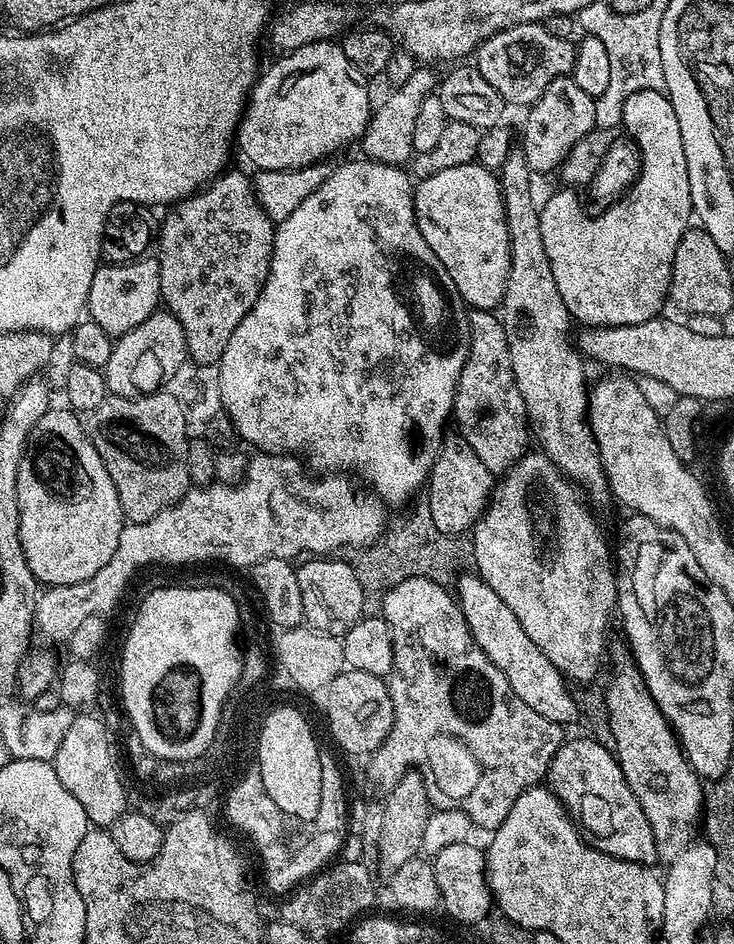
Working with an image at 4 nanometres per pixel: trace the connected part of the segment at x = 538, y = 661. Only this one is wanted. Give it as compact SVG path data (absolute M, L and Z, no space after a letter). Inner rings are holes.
M478 574L472 576L461 575L454 584L454 595L459 603L462 614L466 618L466 626L478 642L478 646L506 674L506 682L510 682L510 690L535 710L542 714L542 718L550 718L550 722L561 726L568 726L568 723L579 714L580 708L572 697L569 681L561 675L550 658L530 642L526 630L522 630L522 622L514 618L510 606L490 590L490 586Z

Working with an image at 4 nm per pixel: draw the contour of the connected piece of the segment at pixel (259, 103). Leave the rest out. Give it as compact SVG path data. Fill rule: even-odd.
M323 40L322 42L314 42L302 46L293 52L285 52L272 65L265 67L259 73L256 84L252 87L252 94L248 102L244 115L240 118L240 126L238 129L238 152L241 152L250 163L253 169L265 172L266 170L286 170L287 168L308 168L311 164L319 164L327 161L331 152L336 152L339 148L344 148L347 144L352 144L361 139L368 125L369 118L372 117L374 111L374 100L368 97L369 81L358 70L358 66L354 66L354 62L350 62L350 58L346 58L346 54L340 49L339 43Z

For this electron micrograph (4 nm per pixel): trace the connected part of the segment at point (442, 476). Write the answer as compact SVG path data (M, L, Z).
M459 434L445 435L440 453L432 464L432 475L426 481L426 499L438 529L446 535L467 533L483 516L484 509L492 499L493 487L494 473L482 466L482 460L478 454L474 454L470 442Z

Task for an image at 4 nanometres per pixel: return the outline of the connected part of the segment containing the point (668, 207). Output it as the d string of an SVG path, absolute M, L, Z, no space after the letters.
M638 90L630 94L624 103L624 118L622 128L625 133L634 134L634 139L641 152L641 170L632 187L624 195L614 202L604 212L591 215L586 211L585 205L575 196L575 191L556 192L545 204L539 205L540 233L542 234L542 247L546 250L546 258L550 262L550 270L554 274L554 283L558 285L558 294L562 294L562 302L566 302L566 310L569 317L577 325L589 328L617 328L618 326L634 326L647 320L655 320L661 315L660 312L668 300L668 287L672 277L672 263L674 254L678 250L678 242L682 242L684 233L688 231L694 220L692 199L690 198L690 174L686 166L686 150L682 150L682 130L678 130L678 114L674 114L674 106L669 102L667 95L658 90Z

